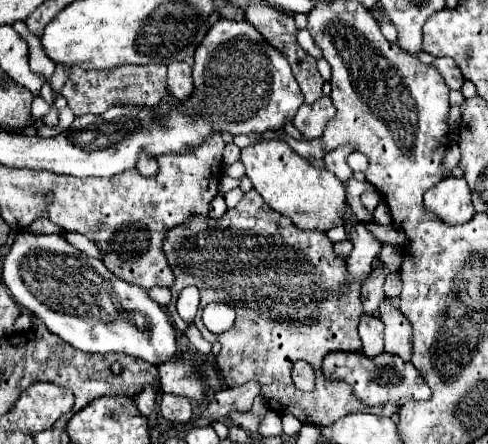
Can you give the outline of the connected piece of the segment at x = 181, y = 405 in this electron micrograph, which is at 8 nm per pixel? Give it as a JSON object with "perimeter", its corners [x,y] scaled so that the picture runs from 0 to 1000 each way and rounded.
{"perimeter":[[[332,890],[328,894],[328,935],[340,944],[340,948],[352,948],[352,953],[385,953],[393,944],[393,912],[385,899],[373,899],[373,894],[361,894],[361,890]]]}

